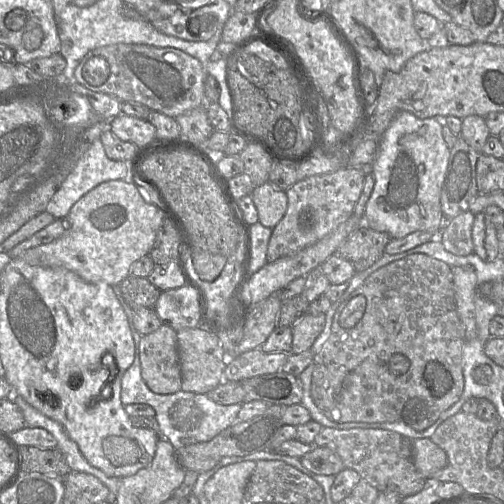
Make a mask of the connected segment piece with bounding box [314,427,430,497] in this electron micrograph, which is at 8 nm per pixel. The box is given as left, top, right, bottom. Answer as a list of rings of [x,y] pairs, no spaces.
[[[322,427],[315,437],[314,446],[333,450],[341,458],[345,468],[355,470],[379,492],[393,492],[400,497],[407,497],[417,494],[430,483],[414,466],[412,440],[394,431],[376,428]]]

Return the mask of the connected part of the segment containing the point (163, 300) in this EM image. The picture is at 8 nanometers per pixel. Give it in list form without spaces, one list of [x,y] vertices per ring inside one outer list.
[[[190,286],[162,291],[154,310],[163,324],[175,331],[199,326],[198,294]]]

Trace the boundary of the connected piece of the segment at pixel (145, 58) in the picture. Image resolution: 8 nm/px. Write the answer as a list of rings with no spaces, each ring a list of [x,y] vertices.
[[[124,43],[89,51],[74,72],[75,80],[91,91],[116,97],[120,101],[142,104],[171,118],[205,105],[207,75],[197,58],[179,49]]]

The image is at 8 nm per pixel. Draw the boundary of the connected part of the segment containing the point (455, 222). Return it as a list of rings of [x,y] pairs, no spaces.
[[[469,211],[446,219],[446,223],[440,231],[440,240],[448,252],[459,256],[467,256],[473,253],[473,221],[474,214]]]

